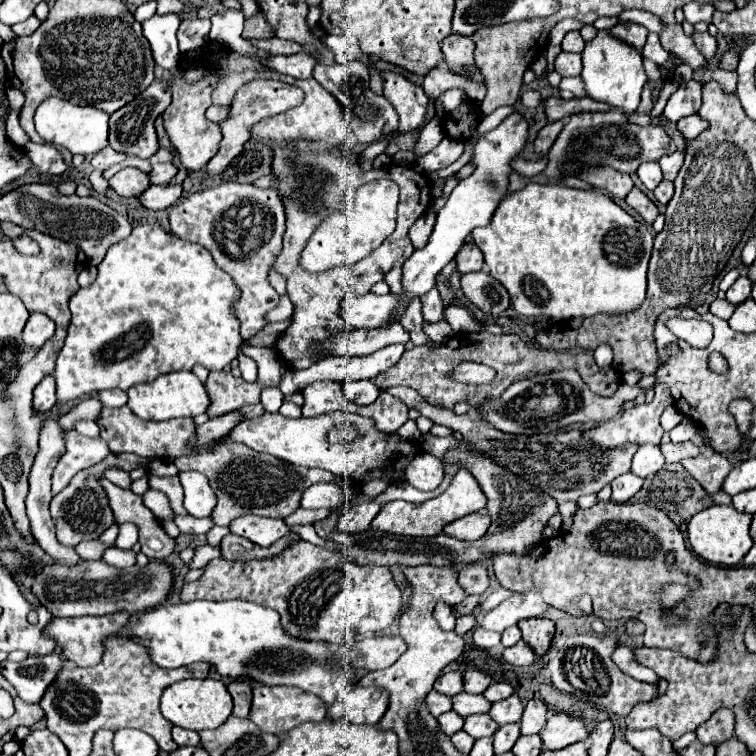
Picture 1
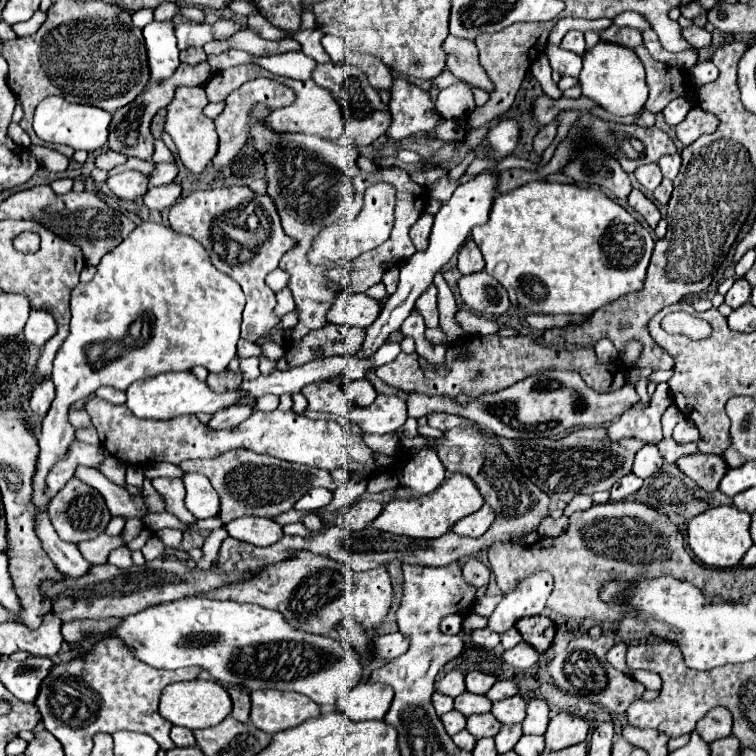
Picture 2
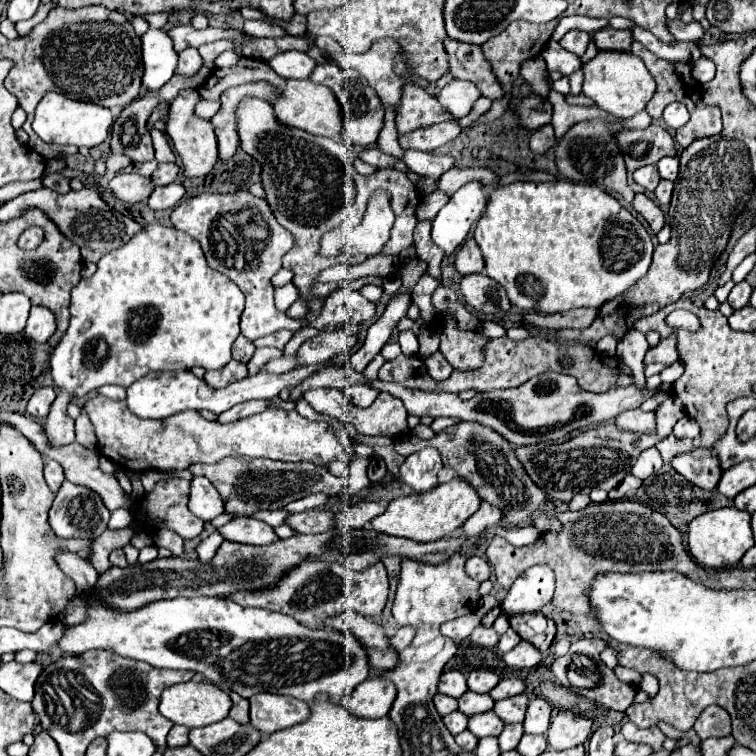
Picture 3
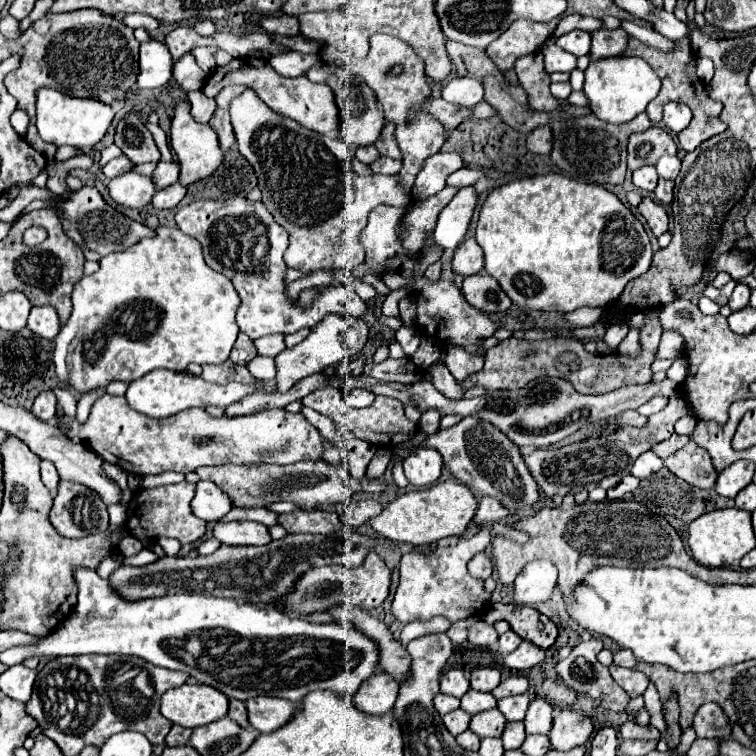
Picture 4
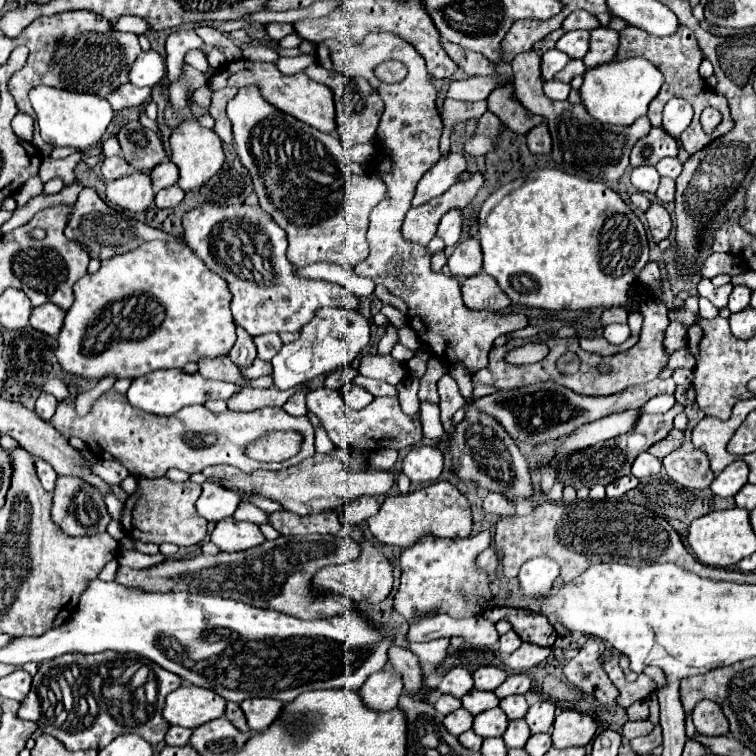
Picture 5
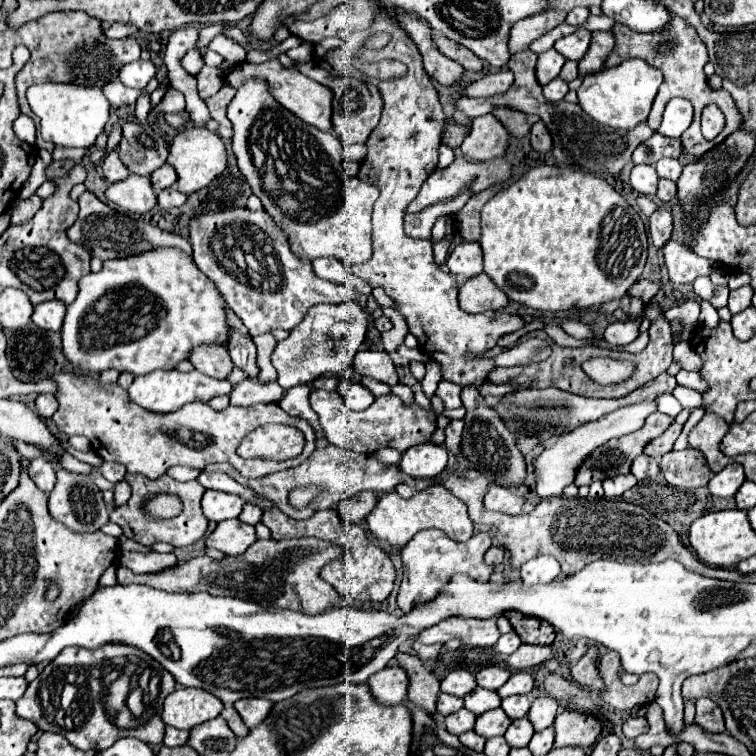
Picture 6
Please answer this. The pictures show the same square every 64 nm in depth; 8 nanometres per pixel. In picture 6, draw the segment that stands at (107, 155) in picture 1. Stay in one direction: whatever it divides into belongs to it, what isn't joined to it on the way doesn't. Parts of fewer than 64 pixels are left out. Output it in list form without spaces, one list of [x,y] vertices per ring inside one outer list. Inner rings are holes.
[[[110,152],[110,154],[104,158],[102,174],[104,174],[106,182],[112,184],[112,182],[118,182],[118,180],[124,180],[124,178],[130,174],[130,170],[122,164],[122,160],[118,158],[116,152]]]

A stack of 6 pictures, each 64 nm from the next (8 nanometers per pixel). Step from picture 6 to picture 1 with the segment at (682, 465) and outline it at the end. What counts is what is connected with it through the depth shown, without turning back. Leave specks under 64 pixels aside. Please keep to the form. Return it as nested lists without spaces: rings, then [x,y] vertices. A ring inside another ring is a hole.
[[[700,454],[696,458],[682,460],[682,464],[708,494],[716,494],[722,488],[724,478],[734,468],[734,464],[720,454]]]

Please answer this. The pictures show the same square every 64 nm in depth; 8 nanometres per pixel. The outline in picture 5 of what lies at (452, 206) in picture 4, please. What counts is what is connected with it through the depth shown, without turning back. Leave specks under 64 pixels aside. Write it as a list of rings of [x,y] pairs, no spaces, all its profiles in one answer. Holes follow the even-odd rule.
[[[452,208],[442,216],[436,236],[442,238],[446,246],[456,246],[462,236],[462,226],[464,226],[464,212],[460,208]]]

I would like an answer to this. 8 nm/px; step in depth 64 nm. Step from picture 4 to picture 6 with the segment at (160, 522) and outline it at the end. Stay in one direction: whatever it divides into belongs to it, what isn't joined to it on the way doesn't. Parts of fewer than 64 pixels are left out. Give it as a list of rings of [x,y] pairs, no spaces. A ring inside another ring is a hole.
[[[126,474],[126,480],[130,482],[132,486],[132,496],[130,500],[120,506],[118,510],[114,510],[110,514],[110,520],[116,522],[118,526],[122,526],[124,530],[124,536],[128,538],[134,538],[138,540],[140,544],[156,544],[156,542],[168,542],[172,546],[188,546],[188,544],[194,544],[198,542],[204,534],[206,534],[206,528],[208,528],[208,520],[206,516],[202,514],[200,510],[200,496],[204,494],[204,486],[200,486],[196,480],[190,480],[190,482],[176,482],[172,480],[170,476],[160,476],[156,480],[148,480],[140,474]],[[156,494],[172,494],[172,496],[178,496],[182,500],[182,512],[174,518],[154,518],[150,516],[146,510],[144,510],[144,502],[148,500],[148,496],[156,496]]]

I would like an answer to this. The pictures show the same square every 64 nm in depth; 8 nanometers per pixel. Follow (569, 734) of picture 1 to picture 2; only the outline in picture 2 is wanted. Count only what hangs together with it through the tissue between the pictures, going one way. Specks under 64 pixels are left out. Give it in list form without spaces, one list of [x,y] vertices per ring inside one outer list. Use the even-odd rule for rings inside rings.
[[[560,712],[554,718],[550,718],[548,730],[544,734],[546,750],[562,750],[568,746],[574,746],[578,742],[584,742],[588,736],[588,722],[572,716],[568,712]]]

